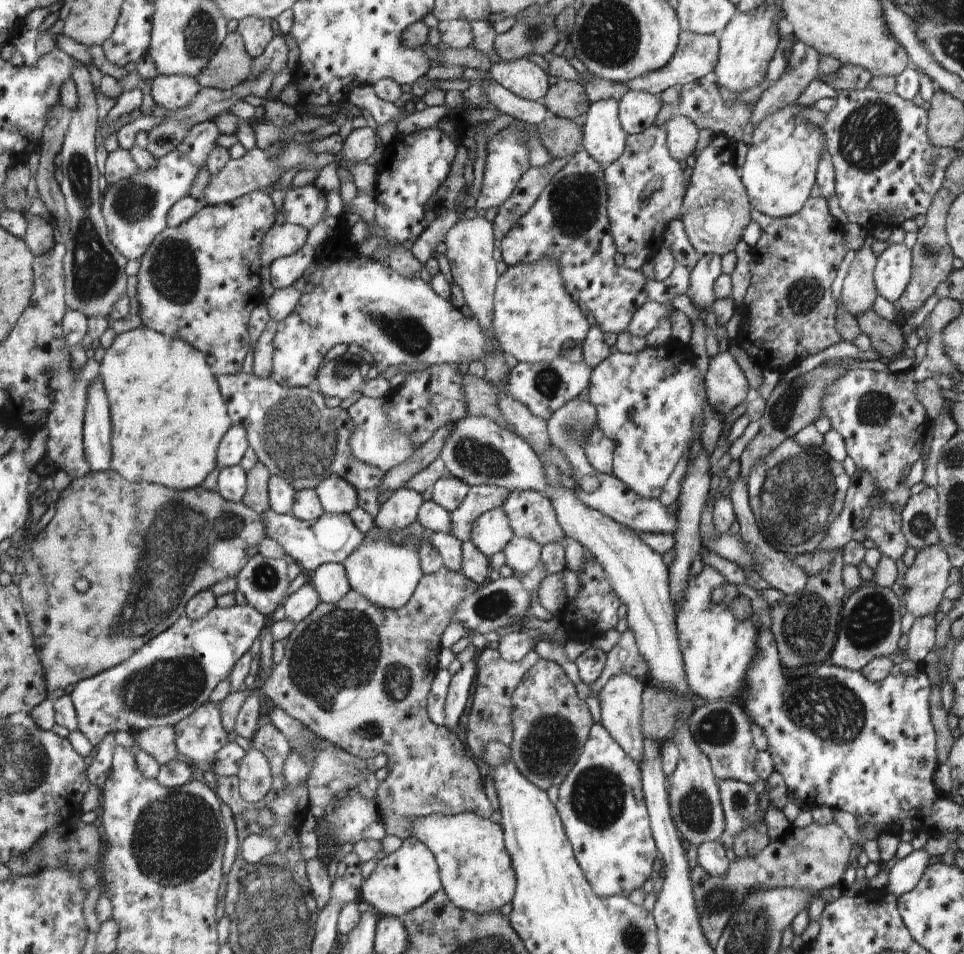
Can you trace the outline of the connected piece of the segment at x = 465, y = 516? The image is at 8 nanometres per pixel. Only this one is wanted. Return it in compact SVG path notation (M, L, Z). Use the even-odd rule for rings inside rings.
M472 485L460 506L450 513L451 534L462 539L471 536L476 519L484 512L503 506L510 491L494 485Z

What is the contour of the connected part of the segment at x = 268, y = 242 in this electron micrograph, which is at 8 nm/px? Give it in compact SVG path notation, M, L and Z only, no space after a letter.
M283 223L281 226L276 224L264 238L263 248L261 249L261 259L272 264L276 259L294 254L304 246L307 231L300 225Z

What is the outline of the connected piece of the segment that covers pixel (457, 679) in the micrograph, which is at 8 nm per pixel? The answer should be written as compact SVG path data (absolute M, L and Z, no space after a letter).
M476 658L461 666L461 669L451 676L447 699L444 705L445 727L454 732L460 722L460 716L466 710L466 702L470 696L470 688L476 678Z

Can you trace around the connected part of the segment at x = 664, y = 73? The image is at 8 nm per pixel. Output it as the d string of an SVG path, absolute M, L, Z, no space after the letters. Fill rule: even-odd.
M684 31L680 35L680 38L682 39L682 43L679 45L679 50L675 52L674 56L671 58L671 62L668 63L666 67L624 83L627 86L627 90L634 89L635 91L659 95L671 86L684 86L685 84L698 80L708 73L714 72L719 57L719 37L716 35Z

